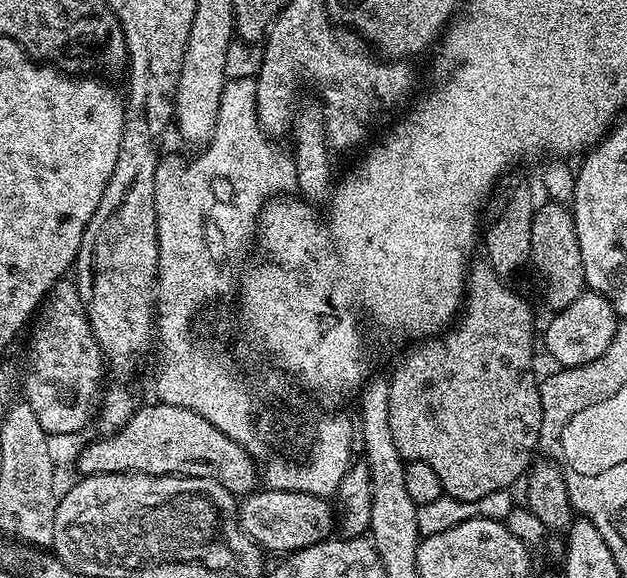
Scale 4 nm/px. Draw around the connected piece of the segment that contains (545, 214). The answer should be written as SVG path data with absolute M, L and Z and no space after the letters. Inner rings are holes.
M544 201L544 206L534 211L531 219L531 261L532 267L539 269L543 277L543 294L558 312L573 304L579 294L584 293L583 265L581 264L581 244L577 244L575 216L568 207L559 202Z

